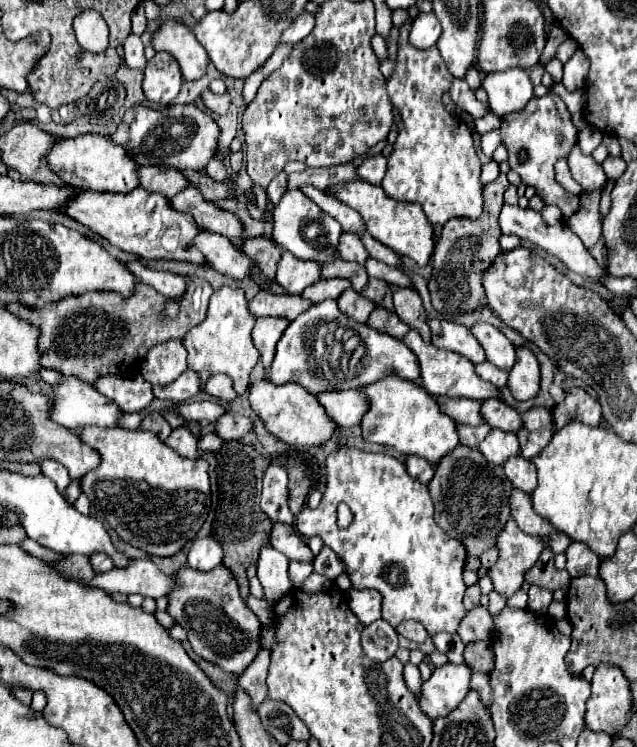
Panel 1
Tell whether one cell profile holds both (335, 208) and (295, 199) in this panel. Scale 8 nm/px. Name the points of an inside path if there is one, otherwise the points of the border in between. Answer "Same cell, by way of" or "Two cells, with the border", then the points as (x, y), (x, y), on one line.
Two cells, with the border (299, 188), (318, 207), (321, 207), (328, 215), (337, 219), (343, 227), (343, 231)

